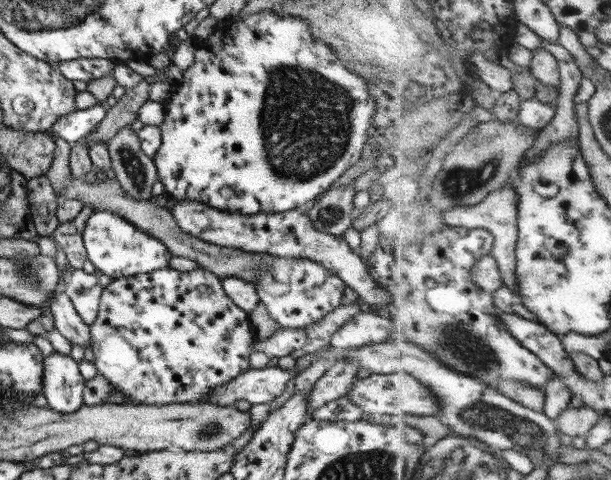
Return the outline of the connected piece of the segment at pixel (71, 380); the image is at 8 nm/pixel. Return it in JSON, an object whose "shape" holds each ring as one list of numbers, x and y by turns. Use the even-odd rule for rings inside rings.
{"shape":[[52,352,42,358,41,391,46,408,57,413,75,413,82,407,85,382,71,356]]}

